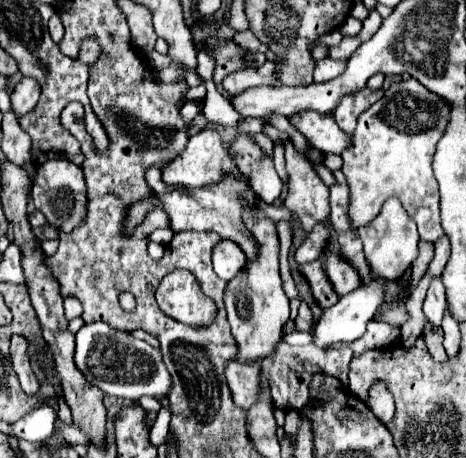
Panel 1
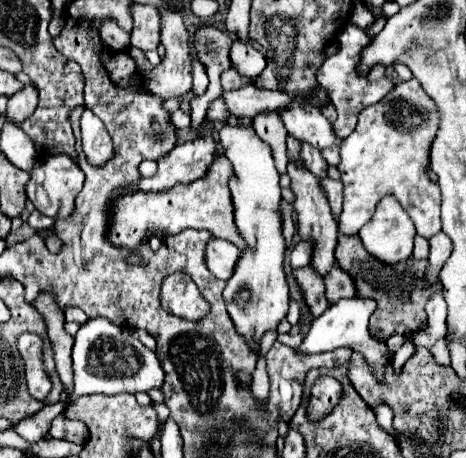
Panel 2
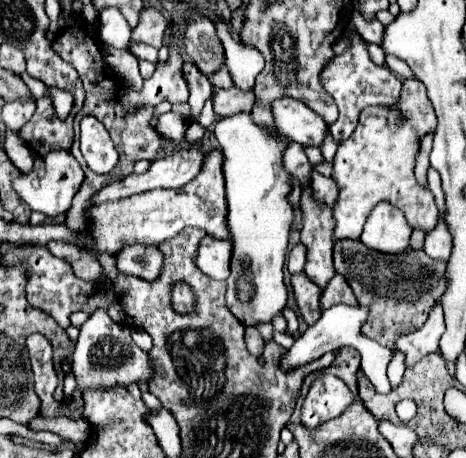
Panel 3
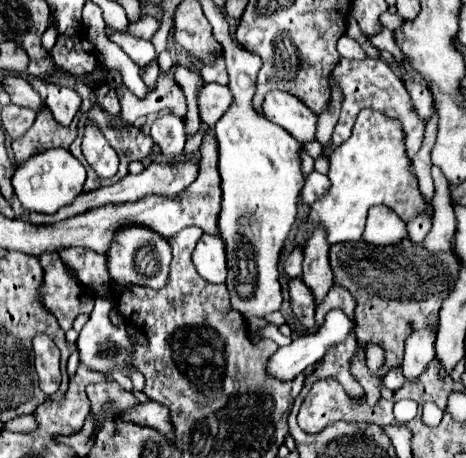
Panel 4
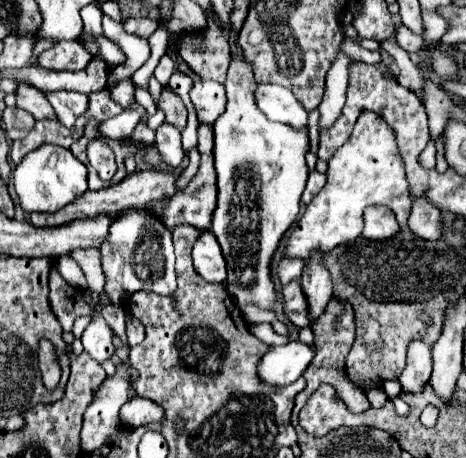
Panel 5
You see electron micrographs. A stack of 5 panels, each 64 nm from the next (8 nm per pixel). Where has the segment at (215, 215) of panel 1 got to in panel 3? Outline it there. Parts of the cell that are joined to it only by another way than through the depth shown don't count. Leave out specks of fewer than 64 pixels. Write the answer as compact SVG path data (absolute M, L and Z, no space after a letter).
M210 150L204 156L204 164L200 174L180 188L178 192L172 190L152 190L144 192L140 196L122 198L116 202L104 202L98 206L88 208L84 216L88 216L88 228L84 232L84 242L96 252L110 252L124 248L128 240L144 240L146 244L162 244L164 240L174 238L178 232L182 232L188 226L202 228L206 234L214 238L228 238L228 230L224 228L224 176L220 172L220 164L224 162L224 156L220 156L220 150Z

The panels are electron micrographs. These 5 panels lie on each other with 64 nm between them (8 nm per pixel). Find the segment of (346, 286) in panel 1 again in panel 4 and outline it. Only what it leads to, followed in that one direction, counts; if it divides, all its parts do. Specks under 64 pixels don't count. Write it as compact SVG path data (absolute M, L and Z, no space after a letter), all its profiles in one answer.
M334 284L334 288L328 292L328 296L324 298L324 302L316 308L316 324L314 328L320 328L324 324L324 318L330 310L334 308L342 308L346 312L346 316L354 318L354 308L356 308L356 302L352 300L350 292L346 288L340 288L338 284Z

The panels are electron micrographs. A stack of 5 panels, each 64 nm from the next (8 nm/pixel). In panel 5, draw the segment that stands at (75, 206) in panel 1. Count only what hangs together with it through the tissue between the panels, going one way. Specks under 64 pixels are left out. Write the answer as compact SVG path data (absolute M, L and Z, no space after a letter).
M42 144L40 148L28 152L14 168L12 180L20 196L20 204L26 212L58 212L88 190L86 166L74 158L70 150L54 144Z

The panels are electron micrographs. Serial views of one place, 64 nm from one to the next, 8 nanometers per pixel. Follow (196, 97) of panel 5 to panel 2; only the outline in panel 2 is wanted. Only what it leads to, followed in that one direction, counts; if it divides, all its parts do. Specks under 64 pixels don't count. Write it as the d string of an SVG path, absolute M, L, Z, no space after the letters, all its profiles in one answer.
M254 84L242 86L238 90L222 92L222 100L230 114L238 118L252 118L258 112L276 112L280 104L288 104L288 100L296 100L292 96L284 96L284 92L264 92Z

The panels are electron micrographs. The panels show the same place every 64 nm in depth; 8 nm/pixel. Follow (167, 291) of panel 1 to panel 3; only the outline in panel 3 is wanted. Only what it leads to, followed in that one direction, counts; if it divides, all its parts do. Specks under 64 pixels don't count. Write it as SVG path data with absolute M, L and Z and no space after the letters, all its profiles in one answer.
M176 284L176 288L172 288L172 306L178 312L192 312L194 296L192 290L188 290L188 284Z

